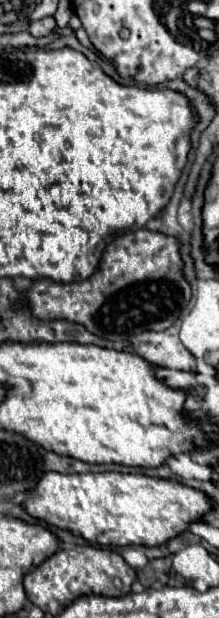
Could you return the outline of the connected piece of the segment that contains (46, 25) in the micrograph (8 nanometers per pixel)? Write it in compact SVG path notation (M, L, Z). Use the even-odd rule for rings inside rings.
M42 18L42 20L30 24L30 34L36 36L36 38L40 38L40 36L48 36L54 28L56 28L54 18Z

